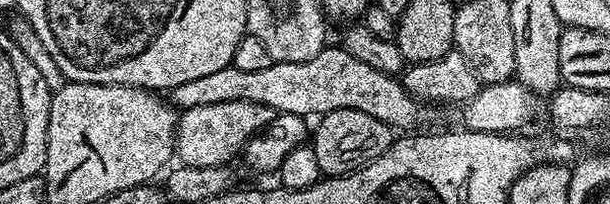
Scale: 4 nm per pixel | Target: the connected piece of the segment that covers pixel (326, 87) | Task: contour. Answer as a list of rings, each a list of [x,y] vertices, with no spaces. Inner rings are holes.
[[[345,47],[324,48],[320,55],[304,63],[276,61],[264,67],[264,71],[240,71],[233,67],[212,71],[212,75],[188,79],[188,83],[180,83],[169,90],[168,100],[178,111],[208,107],[208,103],[247,101],[272,107],[275,114],[291,113],[303,119],[317,118],[337,109],[351,109],[364,111],[372,115],[372,119],[380,119],[380,123],[389,125],[394,131],[413,130],[410,129],[413,125],[430,117],[426,110],[429,108],[411,95],[397,76],[376,71],[376,67],[368,67],[368,63],[360,63],[360,59],[356,59],[356,55],[349,53]]]

